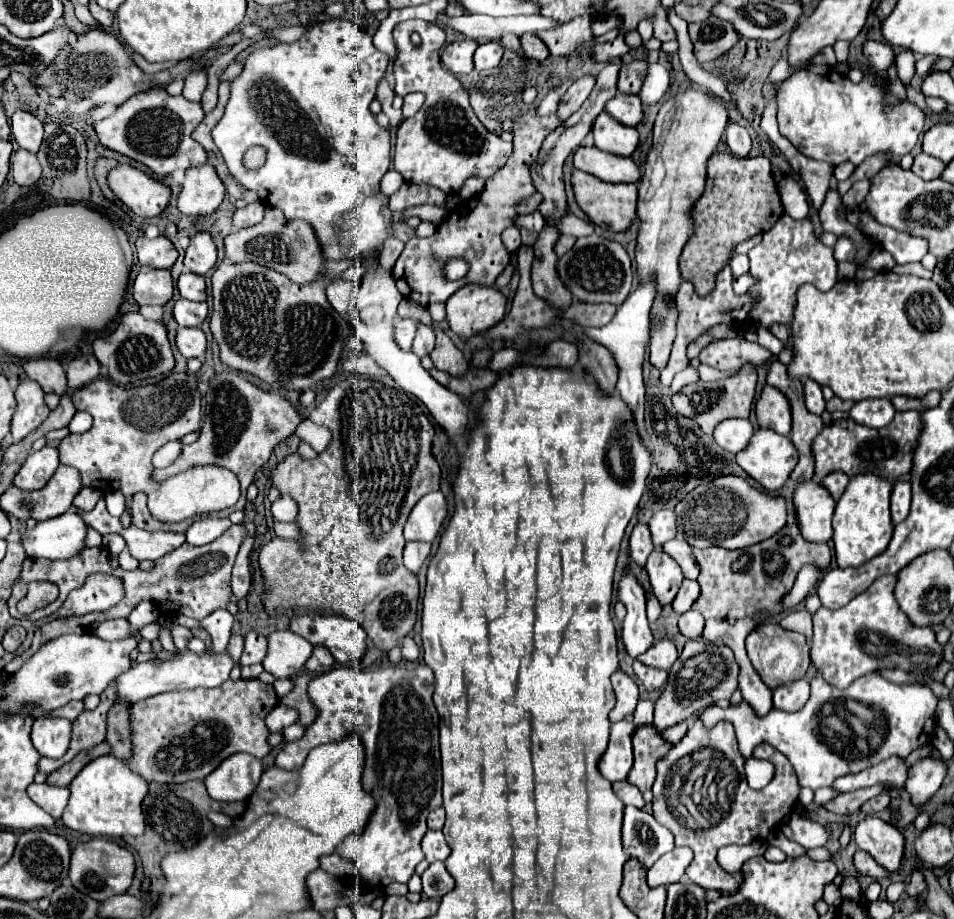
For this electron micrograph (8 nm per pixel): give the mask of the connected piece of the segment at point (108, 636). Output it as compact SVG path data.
M105 620L103 624L99 624L93 632L97 638L101 640L123 640L129 638L129 626L127 620Z

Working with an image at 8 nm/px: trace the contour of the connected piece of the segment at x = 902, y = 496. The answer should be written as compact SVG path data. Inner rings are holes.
M895 482L893 494L891 494L893 524L899 524L909 516L909 506L911 506L911 484L909 482Z

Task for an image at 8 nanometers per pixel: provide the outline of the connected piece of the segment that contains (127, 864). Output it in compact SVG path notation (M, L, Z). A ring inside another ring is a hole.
M93 838L89 842L79 842L73 850L71 850L71 868L69 868L69 878L73 882L73 886L87 894L89 898L103 902L111 896L117 894L125 894L127 888L131 886L133 880L133 872L135 872L135 858L133 854L111 842L105 838Z

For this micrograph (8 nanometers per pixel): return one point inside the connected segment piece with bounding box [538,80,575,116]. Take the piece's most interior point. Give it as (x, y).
(549, 105)

